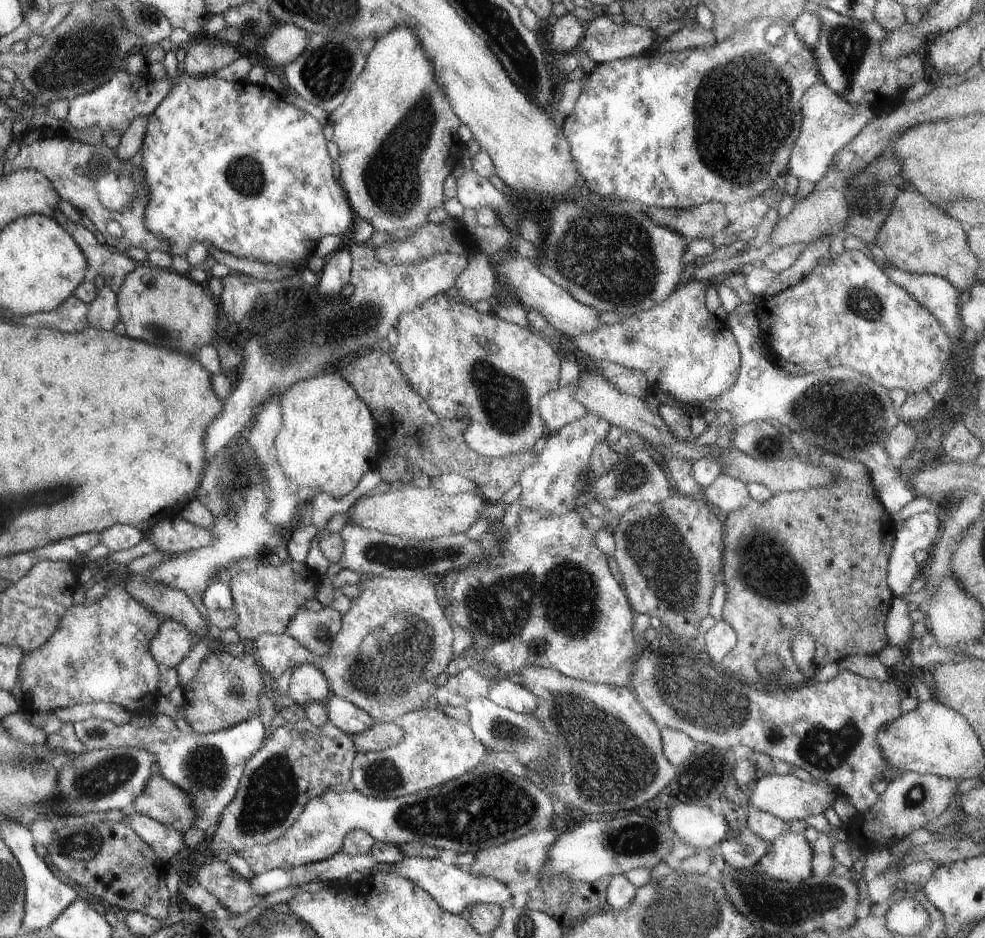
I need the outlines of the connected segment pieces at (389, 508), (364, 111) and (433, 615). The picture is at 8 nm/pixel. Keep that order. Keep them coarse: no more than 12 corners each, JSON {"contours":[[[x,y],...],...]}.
{"contours":[[[407,483],[361,496],[358,527],[422,541],[465,532],[485,503]],[[410,27],[326,119],[356,220],[425,224],[464,153]],[[371,575],[322,655],[251,643],[277,680],[310,664],[374,722],[431,701],[451,660],[436,577]]]}

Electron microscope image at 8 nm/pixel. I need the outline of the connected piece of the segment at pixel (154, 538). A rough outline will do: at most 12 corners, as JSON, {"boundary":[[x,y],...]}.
{"boundary":[[181,516],[156,522],[142,538],[165,553],[212,542],[206,528]]}

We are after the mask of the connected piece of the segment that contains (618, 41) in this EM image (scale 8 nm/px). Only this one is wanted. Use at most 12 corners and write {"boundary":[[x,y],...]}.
{"boundary":[[608,14],[584,27],[577,49],[598,65],[639,56],[656,29],[621,25]]}

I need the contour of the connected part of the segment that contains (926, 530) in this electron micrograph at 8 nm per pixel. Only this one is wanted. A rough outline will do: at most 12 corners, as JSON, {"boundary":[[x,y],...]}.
{"boundary":[[915,513],[894,531],[886,583],[901,598],[922,572],[915,550],[939,537],[935,513]]}

